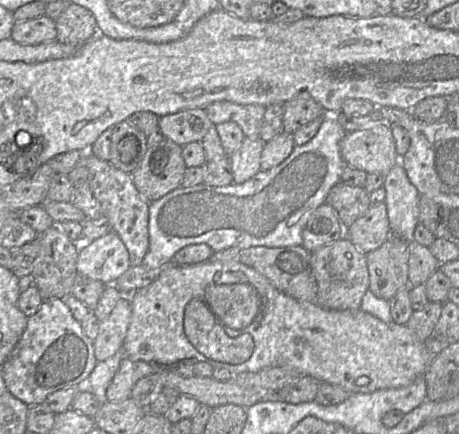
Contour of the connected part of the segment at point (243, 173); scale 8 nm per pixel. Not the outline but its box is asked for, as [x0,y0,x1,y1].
[228,137,265,183]

